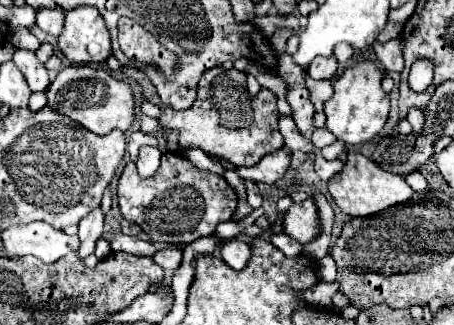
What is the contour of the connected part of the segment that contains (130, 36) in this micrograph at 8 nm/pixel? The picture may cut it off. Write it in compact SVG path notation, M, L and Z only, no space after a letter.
M127 18L119 20L119 44L121 52L129 60L139 60L143 64L161 64L161 74L171 74L171 70L175 70L175 54L163 50L163 46L159 46L159 40L137 22L131 22Z

